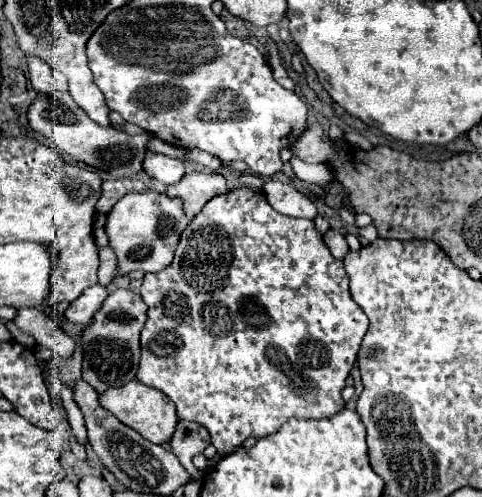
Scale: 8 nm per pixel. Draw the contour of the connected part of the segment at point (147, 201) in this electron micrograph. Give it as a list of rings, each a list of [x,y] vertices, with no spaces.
[[[153,190],[123,196],[109,212],[105,224],[109,244],[119,260],[119,274],[129,274],[131,270],[163,270],[167,264],[171,264],[179,236],[189,222],[191,220],[185,216],[181,198],[169,198],[167,194]]]

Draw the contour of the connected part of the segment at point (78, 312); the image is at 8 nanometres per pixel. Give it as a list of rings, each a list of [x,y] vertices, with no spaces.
[[[101,284],[91,286],[89,290],[85,290],[73,304],[69,304],[69,308],[65,310],[65,318],[77,324],[89,324],[89,320],[93,318],[93,314],[101,308],[103,300],[107,298],[107,288]]]

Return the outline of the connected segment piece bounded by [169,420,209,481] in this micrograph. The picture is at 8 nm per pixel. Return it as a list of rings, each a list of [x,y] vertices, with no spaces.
[[[179,420],[169,446],[171,452],[179,458],[179,462],[189,470],[193,479],[198,481],[203,476],[203,472],[193,466],[191,458],[195,454],[201,454],[209,446],[209,432],[205,432],[205,428],[201,428],[199,424]]]

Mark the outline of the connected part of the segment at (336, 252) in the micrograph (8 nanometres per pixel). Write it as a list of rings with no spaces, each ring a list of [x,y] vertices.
[[[327,230],[327,232],[323,234],[323,238],[325,238],[325,244],[329,246],[329,250],[331,250],[331,254],[333,254],[335,258],[343,258],[343,256],[349,252],[349,246],[347,246],[345,236],[343,236],[341,232],[337,232],[337,230]]]

